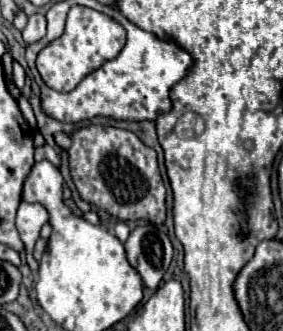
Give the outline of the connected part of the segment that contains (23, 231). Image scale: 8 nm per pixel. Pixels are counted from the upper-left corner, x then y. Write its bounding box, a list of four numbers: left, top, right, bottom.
[16,201,48,273]

